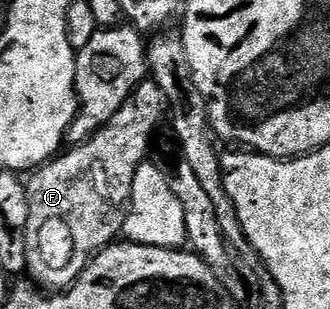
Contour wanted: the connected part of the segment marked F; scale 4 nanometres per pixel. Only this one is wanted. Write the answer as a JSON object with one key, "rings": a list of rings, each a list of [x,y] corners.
{"rings":[[[151,80],[140,82],[98,133],[31,171],[32,179],[29,177],[26,182],[30,200],[26,260],[27,273],[37,287],[52,292],[67,290],[105,246],[121,237],[124,215],[132,200],[134,172],[149,157],[152,133],[168,113],[166,92],[159,84]]]}

